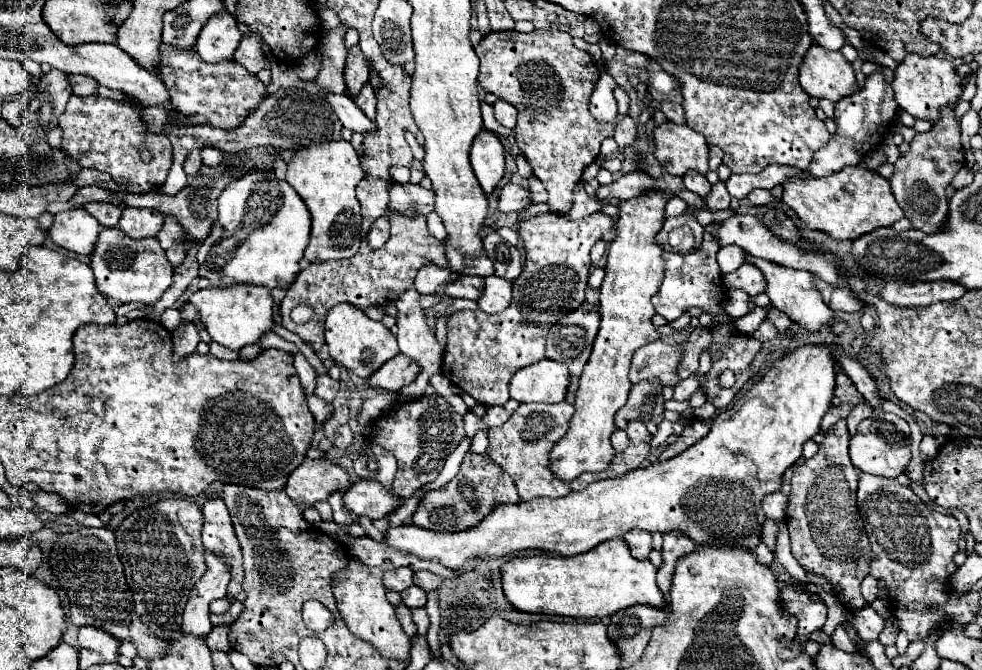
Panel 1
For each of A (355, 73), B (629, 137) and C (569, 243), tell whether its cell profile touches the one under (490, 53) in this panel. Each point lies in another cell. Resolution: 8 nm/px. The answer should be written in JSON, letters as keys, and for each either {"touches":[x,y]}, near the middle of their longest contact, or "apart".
{"A":"apart","B":{"touches":[616,125]},"C":{"touches":[558,212]}}

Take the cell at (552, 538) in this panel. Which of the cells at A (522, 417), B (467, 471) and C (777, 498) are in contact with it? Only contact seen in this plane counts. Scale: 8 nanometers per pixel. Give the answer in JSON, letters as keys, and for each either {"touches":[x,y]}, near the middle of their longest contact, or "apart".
{"A":{"touches":[545,496]},"B":{"touches":[465,528]},"C":{"touches":[763,499]}}

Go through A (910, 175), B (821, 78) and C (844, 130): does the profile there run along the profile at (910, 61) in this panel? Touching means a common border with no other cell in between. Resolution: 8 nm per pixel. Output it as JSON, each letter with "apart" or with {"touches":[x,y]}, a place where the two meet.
{"A":{"touches":[939,112]},"B":"apart","C":{"touches":[894,97]}}

